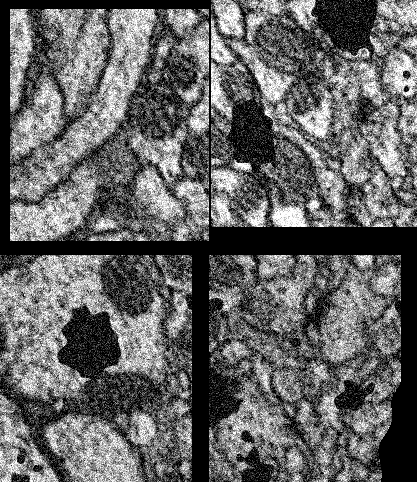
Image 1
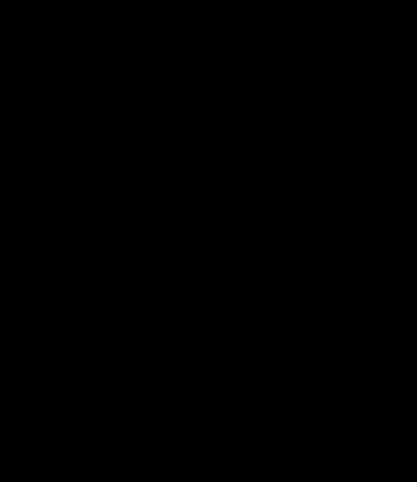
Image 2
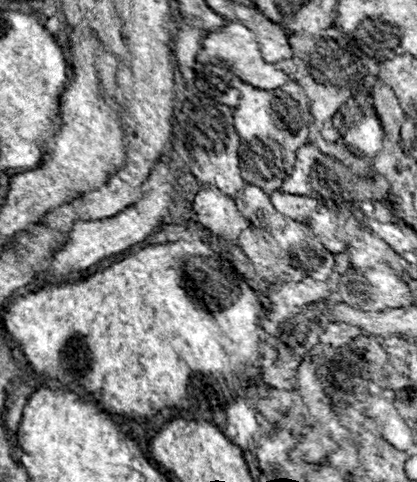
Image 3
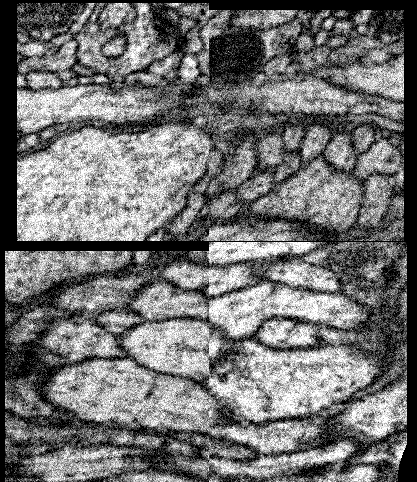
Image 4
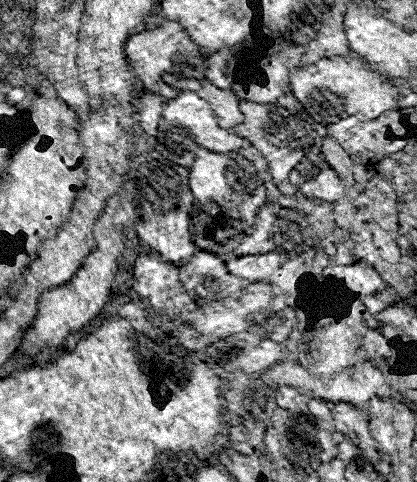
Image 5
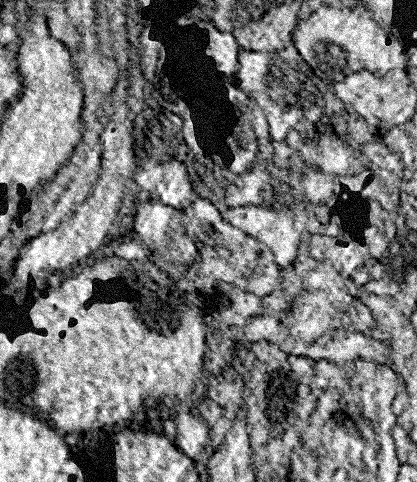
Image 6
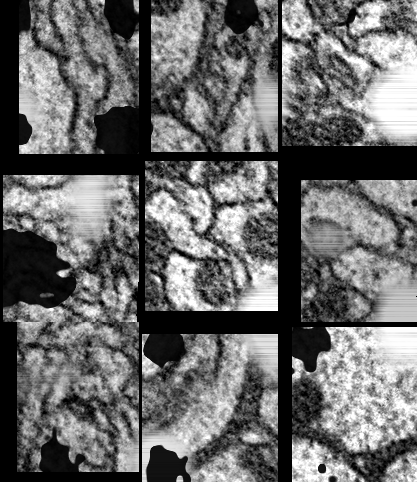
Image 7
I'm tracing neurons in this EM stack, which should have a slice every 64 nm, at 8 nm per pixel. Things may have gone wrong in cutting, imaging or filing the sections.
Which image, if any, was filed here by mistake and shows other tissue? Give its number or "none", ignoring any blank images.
4

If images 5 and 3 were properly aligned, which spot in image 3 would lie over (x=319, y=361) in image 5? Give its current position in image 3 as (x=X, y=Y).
(x=364, y=302)

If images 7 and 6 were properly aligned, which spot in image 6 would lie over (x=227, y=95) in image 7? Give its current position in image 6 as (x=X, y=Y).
(x=219, y=420)

